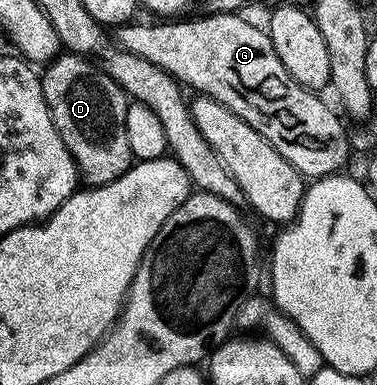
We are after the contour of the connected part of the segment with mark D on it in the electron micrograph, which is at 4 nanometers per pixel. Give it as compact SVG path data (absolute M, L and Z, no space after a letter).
M77 53L59 54L41 72L40 78L46 104L50 106L50 116L68 153L74 158L79 176L90 185L101 185L119 179L132 166L128 133L126 132L128 96L122 86L112 76L104 74L97 63L91 61L87 56Z

